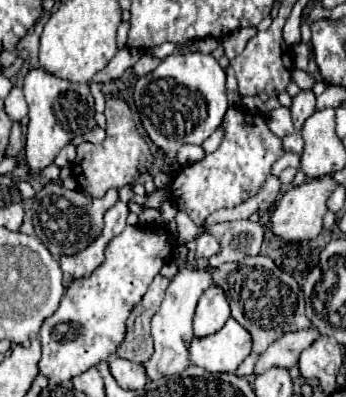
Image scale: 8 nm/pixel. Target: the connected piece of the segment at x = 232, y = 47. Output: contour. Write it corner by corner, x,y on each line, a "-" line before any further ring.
243,28
243,30
235,30
235,34
229,34
227,38
223,38
221,46
225,48
225,56
233,58
233,56
241,54
245,44
247,44
247,40
251,36
255,36
255,32
257,32
255,28

